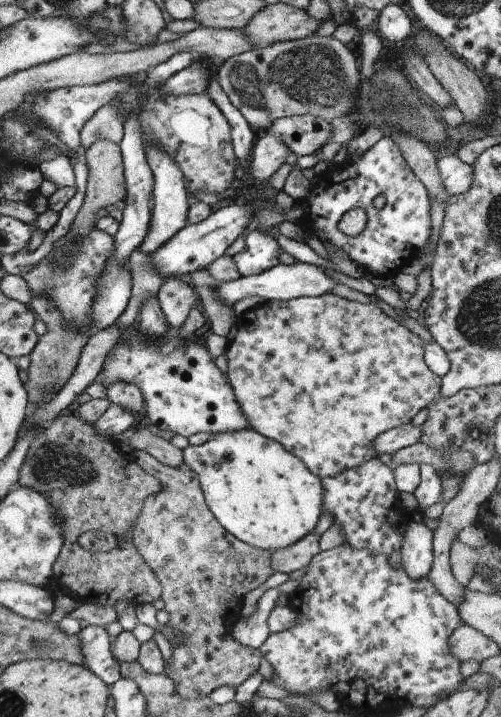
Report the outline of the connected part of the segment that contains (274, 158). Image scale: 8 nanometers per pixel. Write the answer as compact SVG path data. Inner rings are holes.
M258 134L250 156L250 168L248 174L256 180L269 180L282 166L286 164L286 157L292 153L282 138L276 138L272 134Z

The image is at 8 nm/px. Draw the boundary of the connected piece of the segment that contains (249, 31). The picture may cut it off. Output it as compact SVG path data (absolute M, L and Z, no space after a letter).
M277 3L264 6L243 30L254 46L267 47L275 42L300 40L314 35L322 22L310 18L304 8Z

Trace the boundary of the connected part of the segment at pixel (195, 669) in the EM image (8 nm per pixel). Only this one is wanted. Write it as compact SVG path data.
M138 452L138 466L155 476L160 481L160 492L146 497L138 518L134 520L134 528L124 536L130 538L138 554L142 556L148 568L156 573L161 584L161 598L168 612L168 628L174 628L182 634L182 642L172 644L171 660L164 664L164 676L168 676L176 684L176 692L184 700L198 700L210 696L220 686L235 689L250 676L258 672L262 662L259 649L242 646L233 634L226 631L226 621L231 616L238 616L238 606L242 597L250 590L264 584L272 574L272 551L250 546L238 540L216 520L205 501L200 488L196 471L186 463L178 468L163 465L152 455Z

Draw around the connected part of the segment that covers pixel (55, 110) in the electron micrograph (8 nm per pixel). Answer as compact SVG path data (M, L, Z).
M126 77L108 79L106 82L97 85L82 85L76 87L60 87L50 91L44 91L44 94L36 96L32 100L32 112L36 114L36 118L40 118L42 124L48 126L48 130L53 132L62 143L68 148L67 157L72 164L72 168L75 174L75 182L78 184L78 190L84 192L88 182L88 164L86 164L86 148L81 145L80 132L82 127L99 108L102 108L104 104L108 104L110 100L118 98L126 86L133 86L136 88L138 83L130 82L126 80Z

